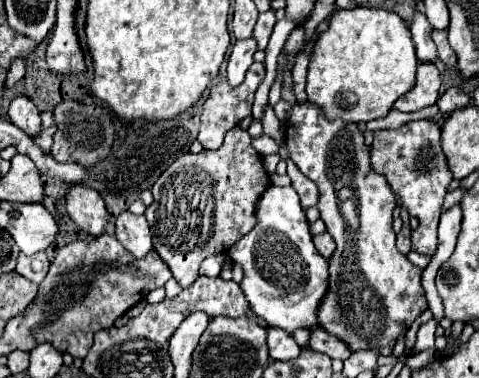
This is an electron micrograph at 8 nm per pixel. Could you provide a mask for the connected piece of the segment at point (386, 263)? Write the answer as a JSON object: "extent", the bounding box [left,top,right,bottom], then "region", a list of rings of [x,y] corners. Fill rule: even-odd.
{"extent":[282,25,428,351],"region":[[[300,25],[290,33],[290,37],[286,39],[286,45],[284,45],[286,61],[282,65],[282,99],[288,101],[292,107],[292,115],[284,123],[284,133],[286,133],[284,143],[290,151],[290,159],[296,163],[296,167],[318,185],[320,199],[318,199],[316,207],[320,209],[320,217],[326,223],[328,233],[334,237],[334,241],[338,245],[336,253],[328,261],[330,289],[328,289],[328,295],[324,297],[324,301],[318,309],[318,321],[320,321],[320,327],[324,331],[346,341],[352,347],[352,351],[382,349],[398,339],[404,325],[414,323],[428,309],[428,303],[426,303],[426,297],[424,297],[424,291],[420,285],[422,269],[412,265],[408,261],[408,257],[396,249],[396,233],[392,231],[392,211],[396,207],[396,197],[394,197],[390,185],[386,183],[386,179],[382,175],[376,175],[376,171],[372,171],[370,145],[364,143],[364,131],[360,129],[360,125],[346,123],[342,119],[330,121],[330,119],[326,119],[324,111],[318,109],[318,105],[314,105],[310,101],[304,101],[304,103],[296,101],[296,95],[292,91],[292,87],[294,87],[292,63],[288,61],[288,57],[302,51],[304,43],[306,43],[306,31],[304,31],[304,25]],[[342,189],[350,189],[352,197],[356,199],[356,211],[358,211],[356,227],[350,227],[348,221],[344,219],[344,215],[340,213]]]}

